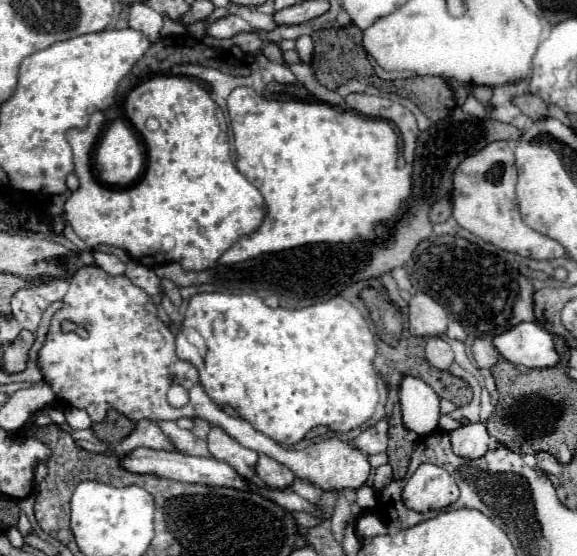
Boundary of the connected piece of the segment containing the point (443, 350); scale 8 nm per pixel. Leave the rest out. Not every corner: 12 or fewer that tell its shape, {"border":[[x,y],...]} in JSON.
{"border":[[426,341],[426,359],[436,369],[454,361],[448,341]]}

